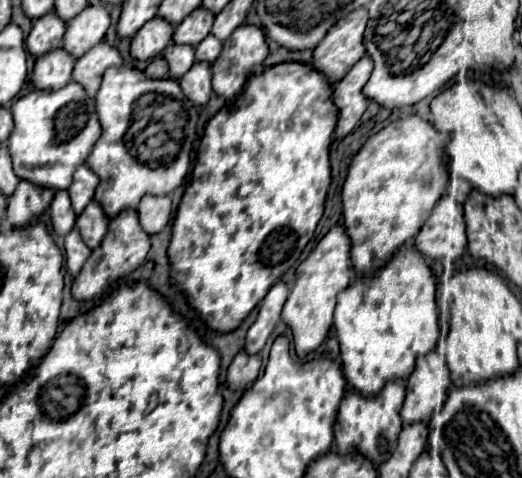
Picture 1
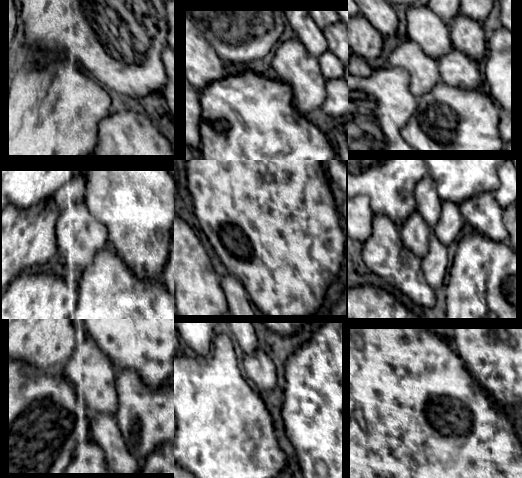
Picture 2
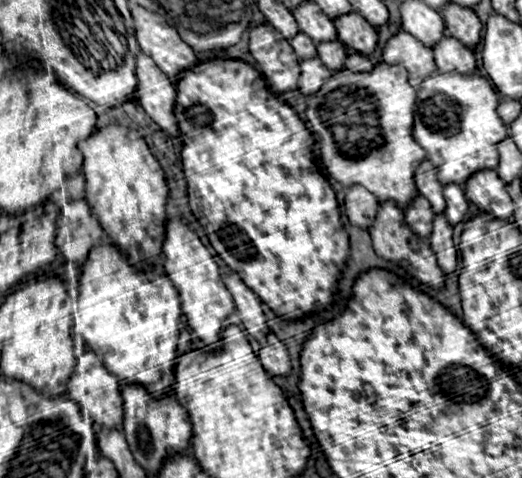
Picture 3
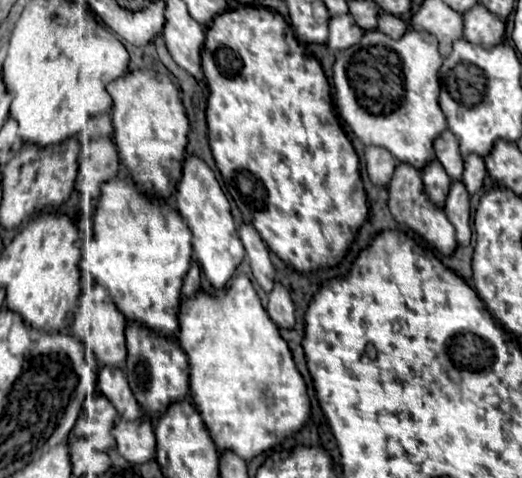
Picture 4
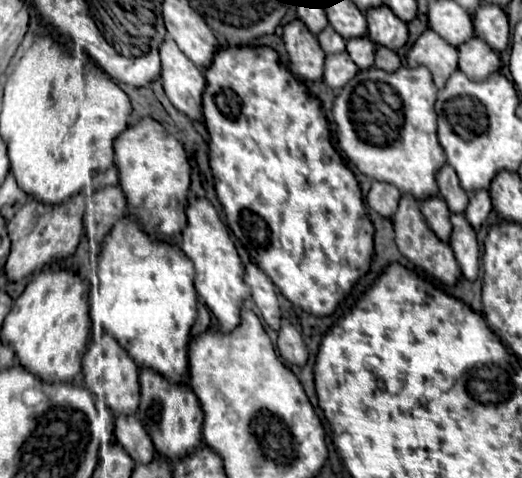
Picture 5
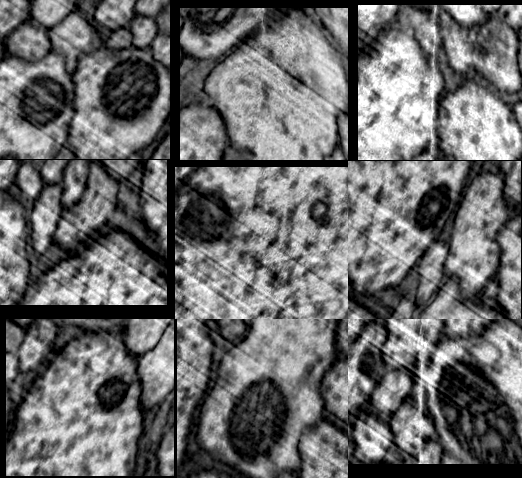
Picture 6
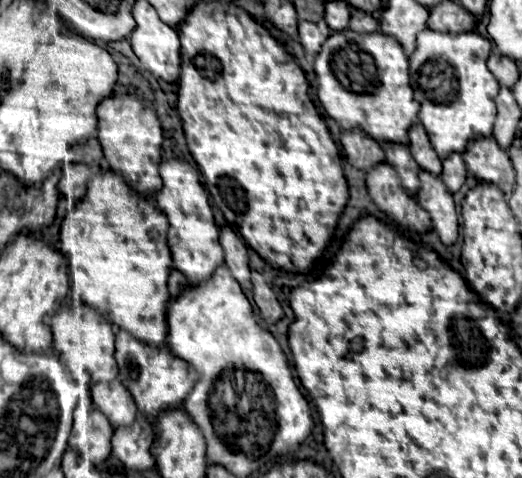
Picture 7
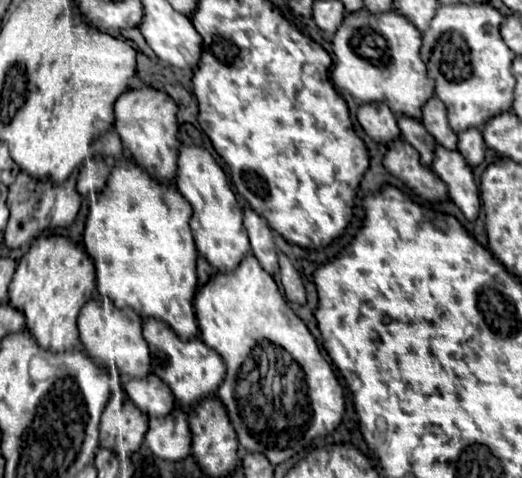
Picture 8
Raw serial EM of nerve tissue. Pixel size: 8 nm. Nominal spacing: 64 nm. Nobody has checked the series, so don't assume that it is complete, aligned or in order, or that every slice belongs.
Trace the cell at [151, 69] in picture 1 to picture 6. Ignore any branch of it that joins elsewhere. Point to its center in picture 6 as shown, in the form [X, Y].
[120, 39]

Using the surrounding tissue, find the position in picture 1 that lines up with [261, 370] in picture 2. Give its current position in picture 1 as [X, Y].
[245, 356]

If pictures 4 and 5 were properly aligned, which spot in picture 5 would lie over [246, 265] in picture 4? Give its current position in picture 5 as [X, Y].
[256, 315]

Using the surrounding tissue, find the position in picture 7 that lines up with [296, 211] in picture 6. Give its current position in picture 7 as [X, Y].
[379, 352]

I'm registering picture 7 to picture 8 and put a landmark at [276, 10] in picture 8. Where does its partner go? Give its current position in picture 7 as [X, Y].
[262, 18]

